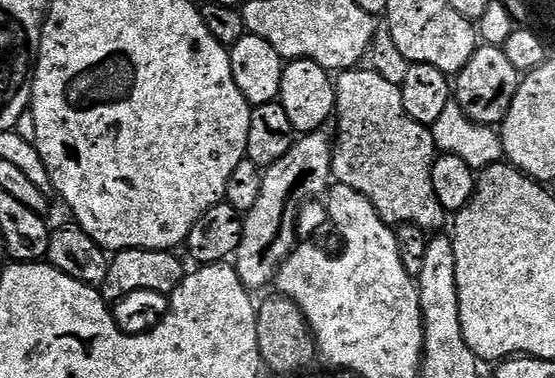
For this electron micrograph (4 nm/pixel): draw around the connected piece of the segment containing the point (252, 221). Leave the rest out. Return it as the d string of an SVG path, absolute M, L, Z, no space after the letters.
M306 133L292 143L287 154L261 172L262 184L258 187L258 196L255 197L250 212L247 215L245 213L241 220L242 236L237 241L236 270L244 277L247 288L262 287L266 282L269 284L280 260L295 246L296 239L285 235L286 206L291 203L294 209L298 209L327 188L332 179L331 154L332 143L329 138L325 139L322 133Z

